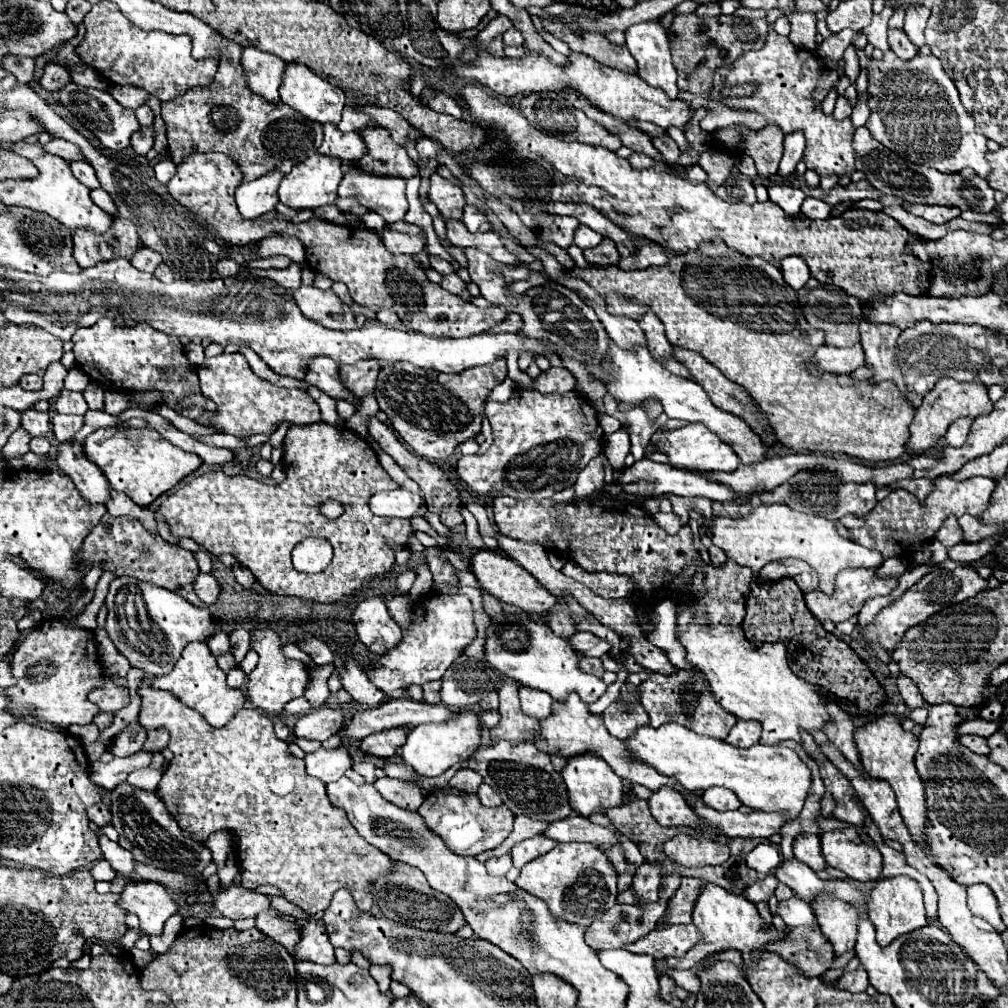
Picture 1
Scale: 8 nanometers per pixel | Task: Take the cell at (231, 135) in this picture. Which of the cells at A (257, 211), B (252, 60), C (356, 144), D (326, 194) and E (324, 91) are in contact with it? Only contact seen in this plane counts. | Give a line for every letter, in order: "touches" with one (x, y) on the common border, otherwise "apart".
A: touches (264, 176)
B: touches (255, 92)
C: touches (322, 138)
D: touches (300, 162)
E: touches (300, 113)

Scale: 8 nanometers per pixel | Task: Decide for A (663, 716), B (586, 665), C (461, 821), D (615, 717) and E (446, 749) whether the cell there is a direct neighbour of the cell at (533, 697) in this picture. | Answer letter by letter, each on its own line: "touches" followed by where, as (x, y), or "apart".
A: apart
B: apart
C: apart
D: apart
E: apart

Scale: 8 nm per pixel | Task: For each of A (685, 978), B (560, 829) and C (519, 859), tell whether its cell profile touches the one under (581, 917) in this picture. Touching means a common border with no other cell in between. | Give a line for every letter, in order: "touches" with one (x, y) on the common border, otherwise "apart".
A: apart
B: touches (582, 841)
C: touches (539, 856)

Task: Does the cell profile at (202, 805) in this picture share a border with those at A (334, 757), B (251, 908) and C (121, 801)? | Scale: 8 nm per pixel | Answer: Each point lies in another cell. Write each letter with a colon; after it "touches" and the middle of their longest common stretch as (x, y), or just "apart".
A: touches (311, 776)
B: touches (246, 888)
C: touches (176, 820)

